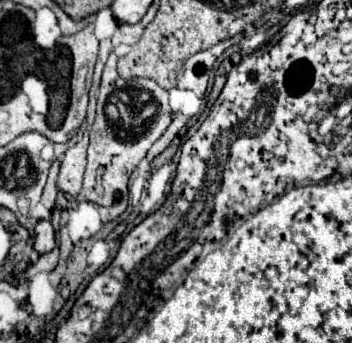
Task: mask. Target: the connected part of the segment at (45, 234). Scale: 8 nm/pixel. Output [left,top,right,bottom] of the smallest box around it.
[34,219,54,253]

